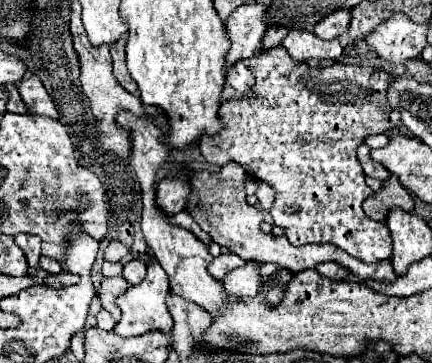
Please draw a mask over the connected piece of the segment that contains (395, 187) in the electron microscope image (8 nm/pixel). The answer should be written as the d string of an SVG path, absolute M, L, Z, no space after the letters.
M391 176L387 182L383 182L383 188L379 192L375 192L375 196L365 200L363 210L369 218L373 218L377 222L385 222L389 210L399 208L399 206L403 210L413 210L415 200L409 194L409 190L405 190L403 184L395 176Z

